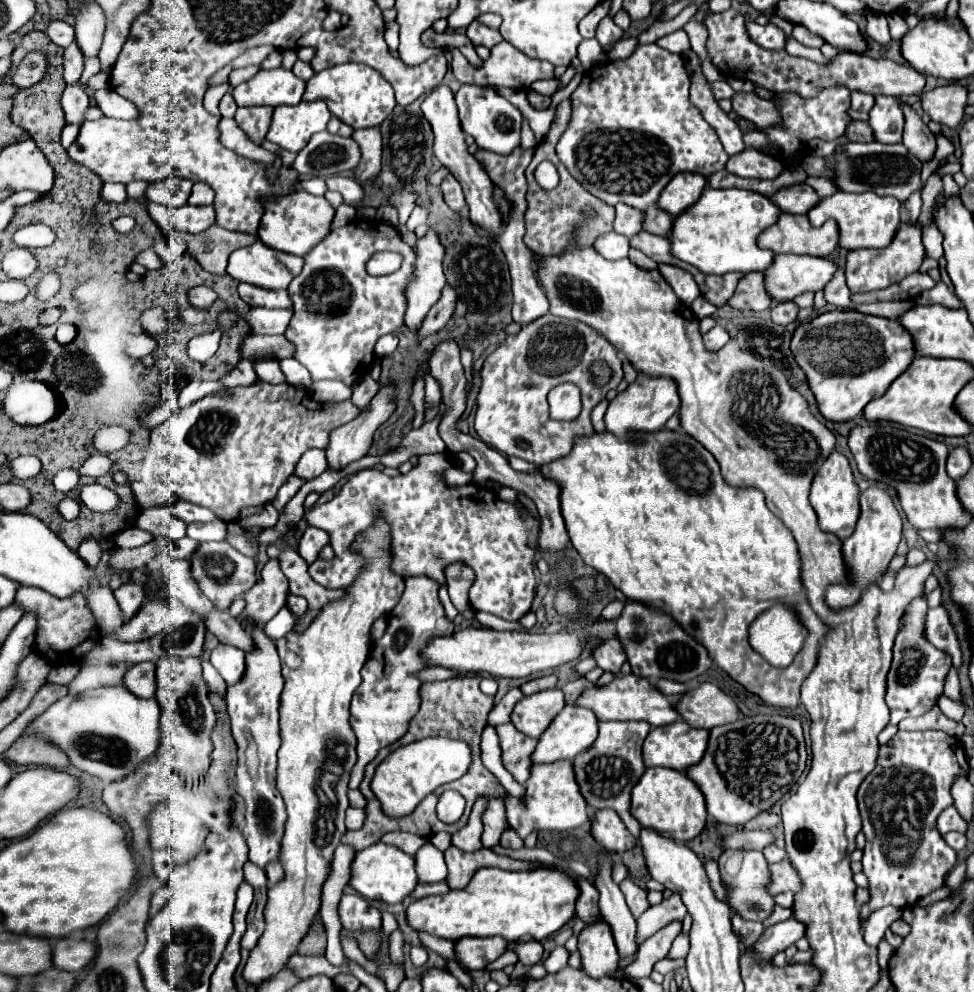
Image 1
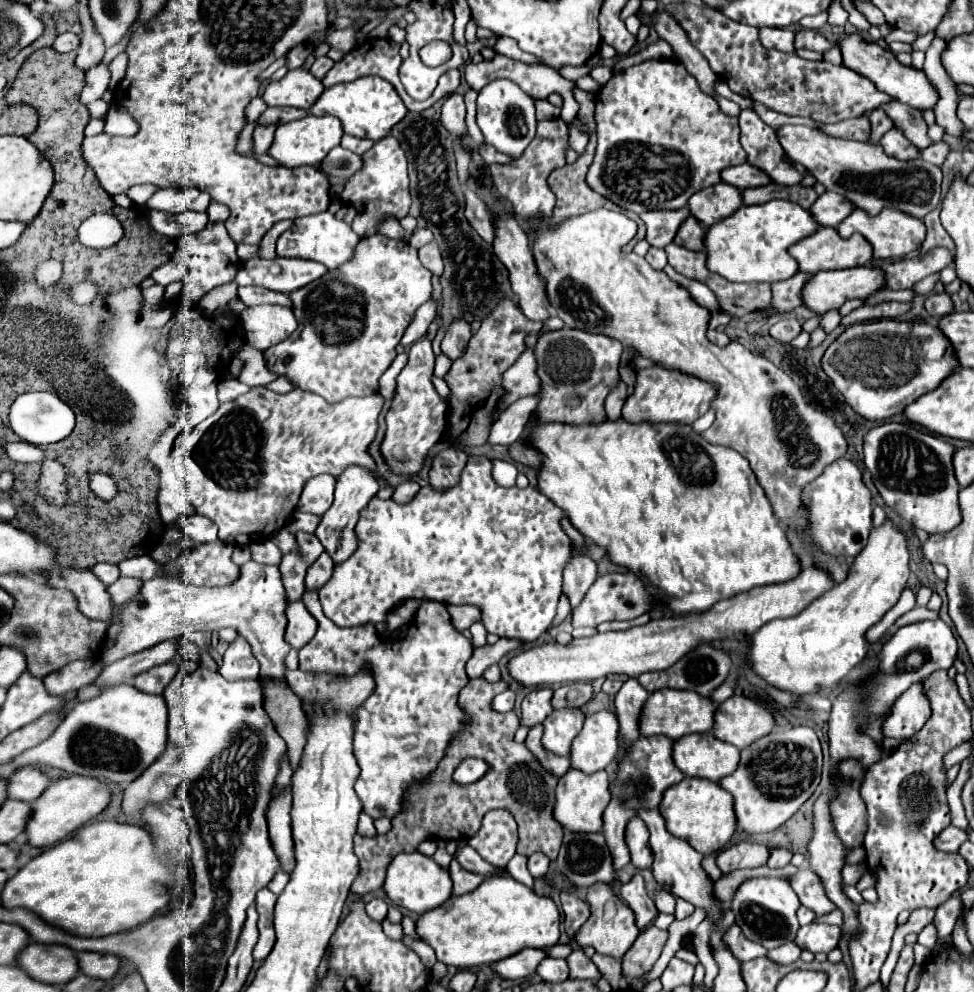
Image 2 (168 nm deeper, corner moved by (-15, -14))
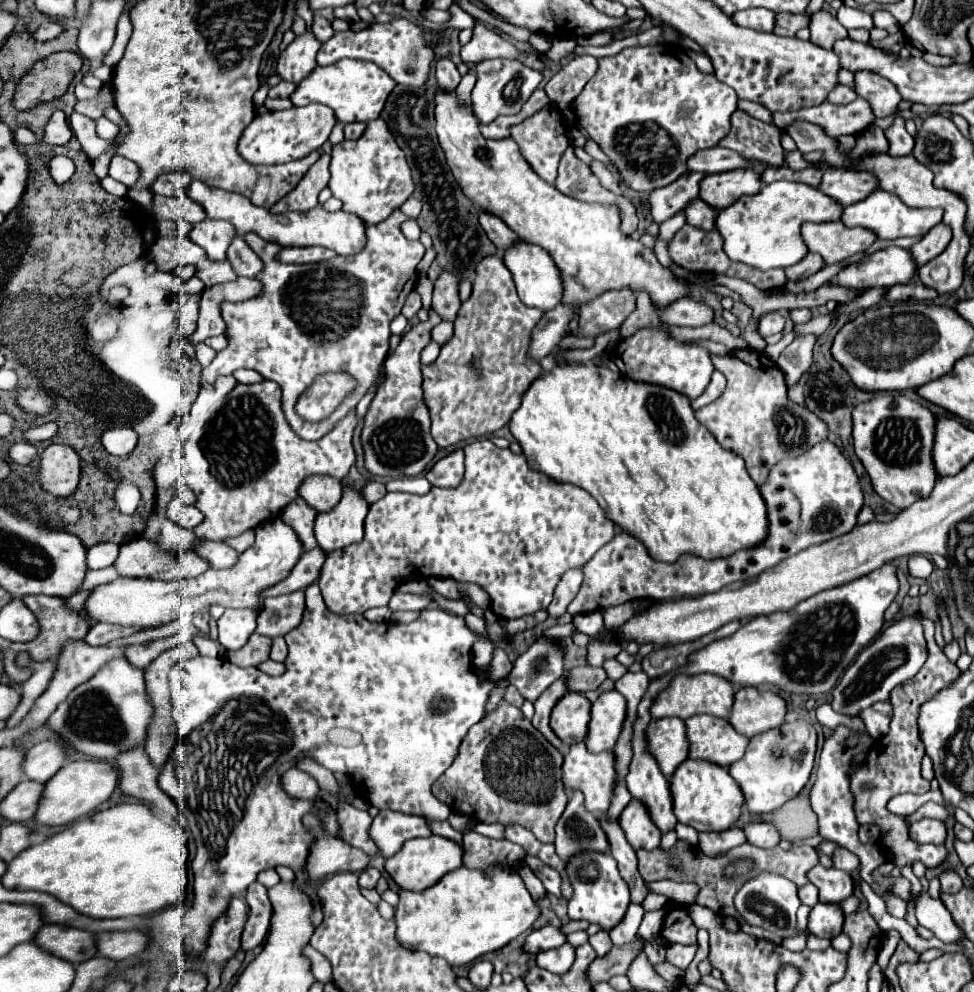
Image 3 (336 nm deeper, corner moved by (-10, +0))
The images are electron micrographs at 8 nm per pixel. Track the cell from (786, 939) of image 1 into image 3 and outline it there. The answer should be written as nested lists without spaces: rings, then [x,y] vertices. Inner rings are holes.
[[[818,902],[810,912],[808,930],[810,934],[820,938],[834,938],[842,932],[842,922],[844,922],[844,912],[840,904]]]

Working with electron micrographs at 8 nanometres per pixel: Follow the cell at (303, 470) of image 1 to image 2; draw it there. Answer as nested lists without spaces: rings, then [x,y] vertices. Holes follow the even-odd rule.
[[[315,476],[303,488],[303,496],[297,504],[297,510],[311,514],[325,514],[333,504],[335,478],[333,476]]]

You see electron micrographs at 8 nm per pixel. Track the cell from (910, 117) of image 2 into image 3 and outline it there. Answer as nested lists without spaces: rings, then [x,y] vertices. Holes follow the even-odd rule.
[[[854,72],[854,92],[870,102],[874,116],[888,116],[896,112],[898,102],[902,100],[898,90],[882,76],[872,72]]]

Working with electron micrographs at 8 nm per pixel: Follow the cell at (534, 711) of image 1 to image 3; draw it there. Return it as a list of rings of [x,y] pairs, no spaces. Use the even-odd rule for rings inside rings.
[[[566,694],[552,710],[550,728],[566,744],[582,742],[586,738],[586,726],[590,722],[590,706],[590,700],[582,694]]]

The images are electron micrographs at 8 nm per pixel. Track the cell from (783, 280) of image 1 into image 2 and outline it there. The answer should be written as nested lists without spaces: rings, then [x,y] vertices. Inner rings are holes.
[[[849,268],[817,272],[803,286],[801,300],[815,314],[843,306],[851,298],[867,298],[883,288],[885,280],[877,268]]]

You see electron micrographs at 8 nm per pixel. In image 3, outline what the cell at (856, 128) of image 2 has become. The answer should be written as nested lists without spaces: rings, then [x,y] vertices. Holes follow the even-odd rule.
[[[839,84],[829,93],[827,100],[832,104],[848,104],[848,102],[856,100],[856,92],[850,86]]]

